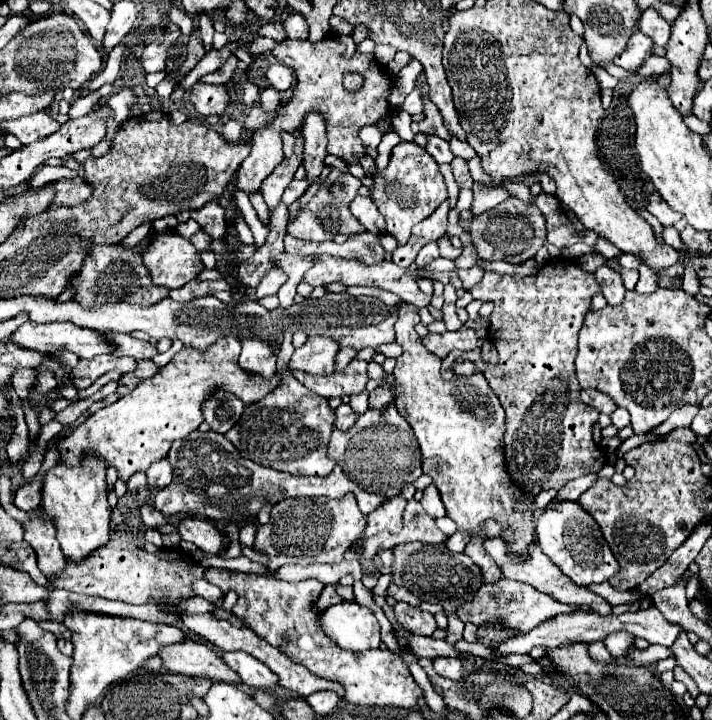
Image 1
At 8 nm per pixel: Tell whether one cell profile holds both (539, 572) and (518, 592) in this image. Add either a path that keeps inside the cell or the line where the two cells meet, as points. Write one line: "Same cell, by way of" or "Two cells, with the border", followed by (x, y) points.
Two cells, with the border (504, 577), (534, 586), (535, 590), (548, 594), (551, 598), (557, 599), (557, 602), (578, 608), (579, 610)

